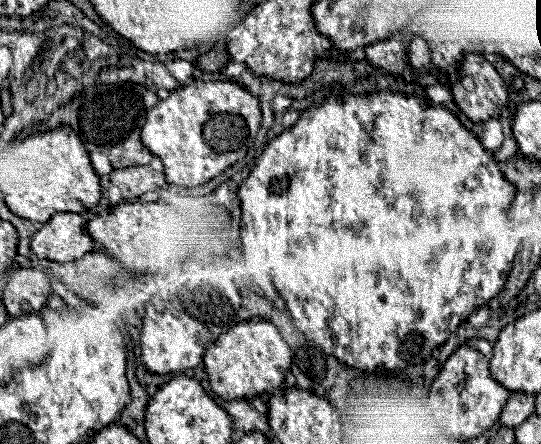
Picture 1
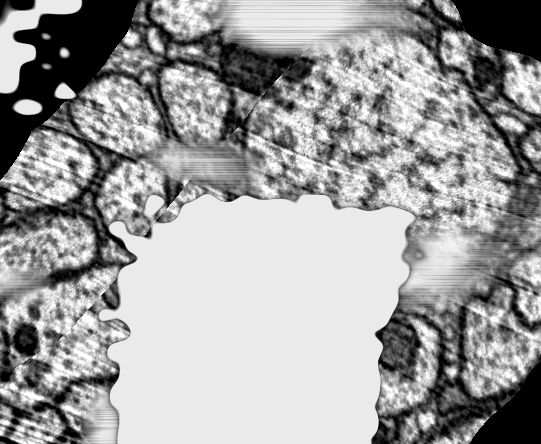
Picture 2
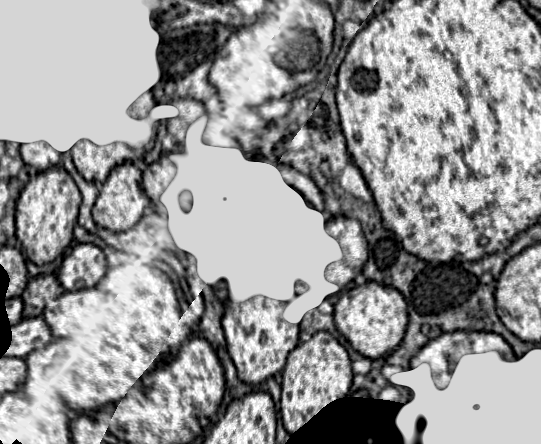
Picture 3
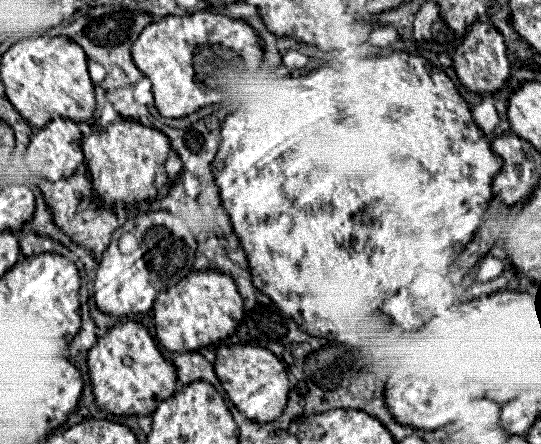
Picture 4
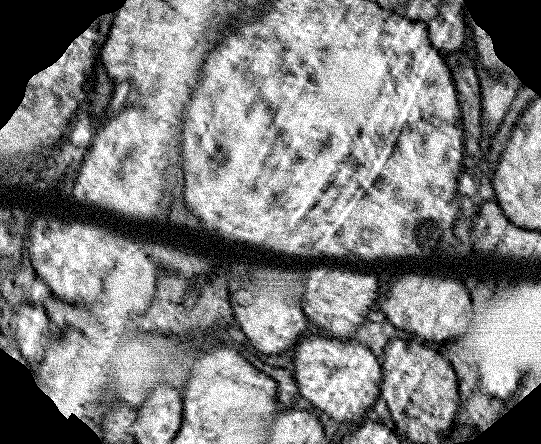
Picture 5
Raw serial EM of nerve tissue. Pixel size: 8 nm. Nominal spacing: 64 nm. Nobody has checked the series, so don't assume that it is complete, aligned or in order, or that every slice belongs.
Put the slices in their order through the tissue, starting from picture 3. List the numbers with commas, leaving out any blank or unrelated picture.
3, 2, 1, 5, 4

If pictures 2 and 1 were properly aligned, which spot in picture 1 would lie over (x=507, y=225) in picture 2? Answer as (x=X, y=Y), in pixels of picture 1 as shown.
(x=382, y=80)

